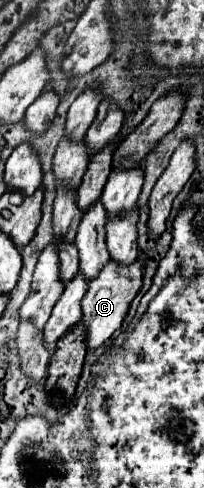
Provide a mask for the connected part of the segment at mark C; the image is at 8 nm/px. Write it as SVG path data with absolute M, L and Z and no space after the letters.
M110 260L102 268L102 272L90 282L90 288L82 300L82 312L84 312L82 324L86 326L90 352L100 348L122 326L122 320L128 314L128 306L140 292L140 286L142 286L142 264L138 264L138 260L130 266L114 264L114 260Z

